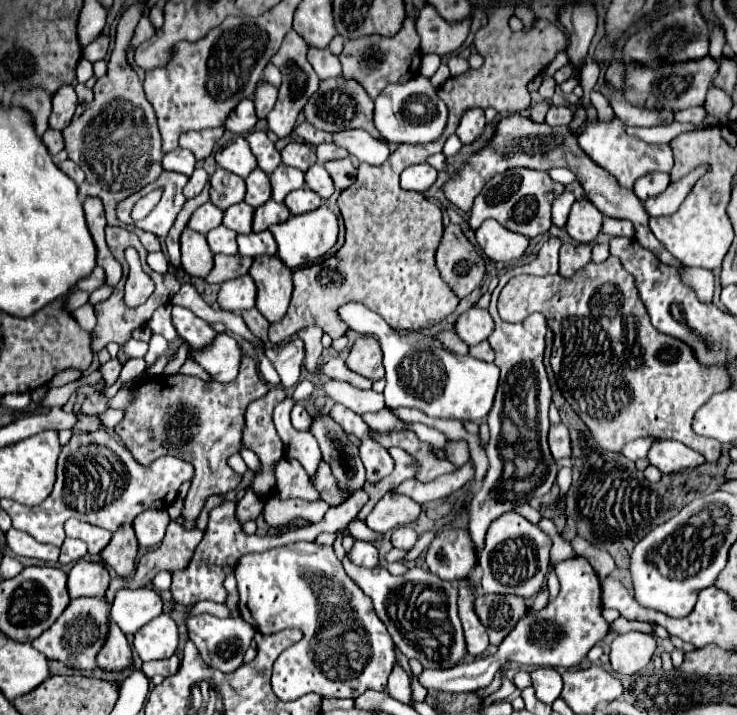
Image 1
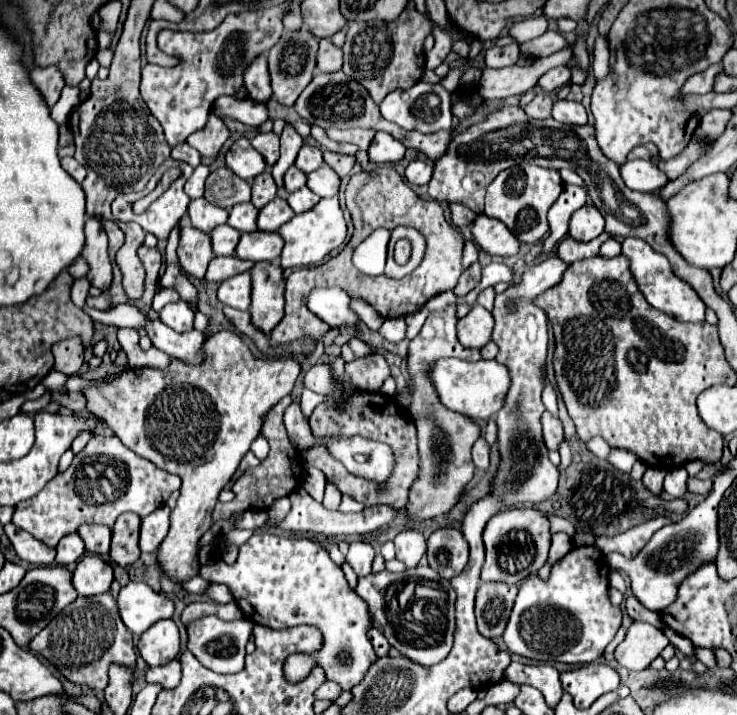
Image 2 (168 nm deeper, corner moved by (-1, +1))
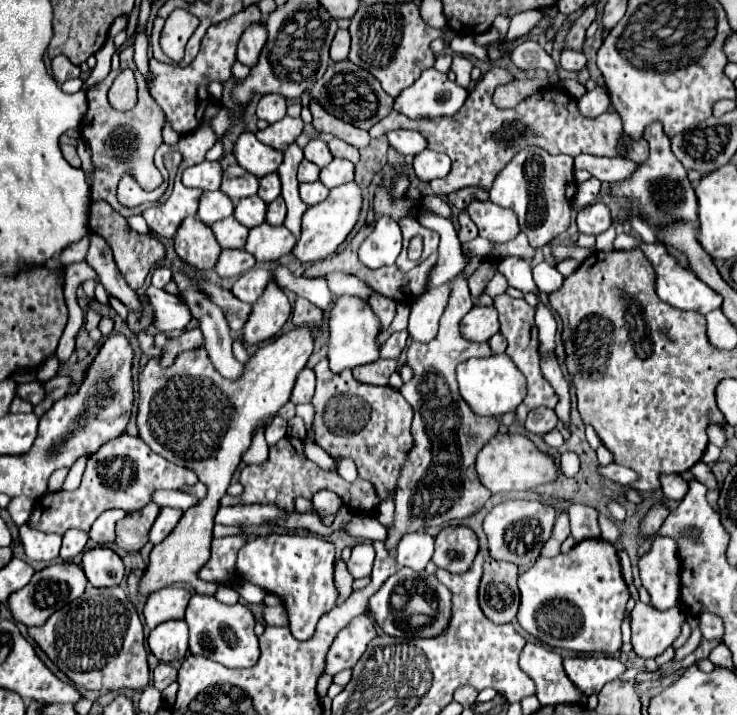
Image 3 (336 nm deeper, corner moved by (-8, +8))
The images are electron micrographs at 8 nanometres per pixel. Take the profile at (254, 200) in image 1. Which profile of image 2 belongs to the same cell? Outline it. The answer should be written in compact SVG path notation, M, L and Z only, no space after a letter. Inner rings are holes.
M263 171L259 177L255 177L251 181L251 187L253 187L253 199L251 199L251 203L257 209L263 209L277 195L277 185L273 183L273 177L269 175L269 171Z

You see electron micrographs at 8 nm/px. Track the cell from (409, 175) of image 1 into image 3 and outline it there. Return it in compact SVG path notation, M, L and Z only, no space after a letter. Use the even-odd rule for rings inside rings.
M424 150L414 156L414 172L424 182L444 178L450 172L450 158L446 154Z

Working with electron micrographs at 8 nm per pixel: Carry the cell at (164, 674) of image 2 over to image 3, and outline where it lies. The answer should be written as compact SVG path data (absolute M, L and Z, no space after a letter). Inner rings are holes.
M162 662L162 664L158 664L158 666L154 668L152 680L154 680L154 686L156 686L158 690L164 690L164 688L168 688L172 682L178 680L178 670L176 670L172 664Z

